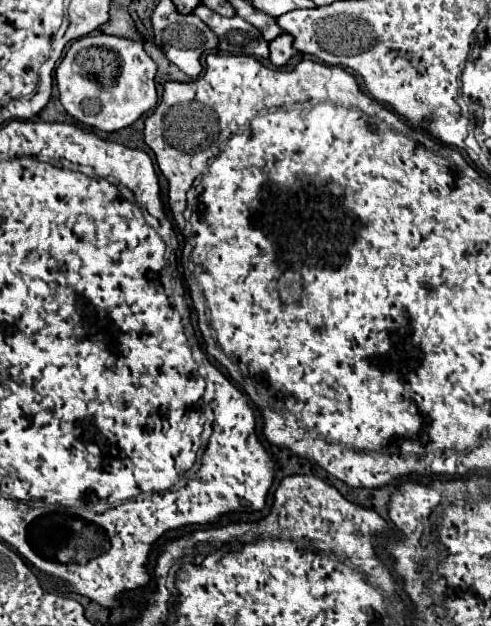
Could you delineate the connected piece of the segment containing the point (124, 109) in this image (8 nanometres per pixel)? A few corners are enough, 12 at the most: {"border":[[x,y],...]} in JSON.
{"border":[[87,35],[57,67],[59,99],[107,133],[155,107],[141,41]]}

